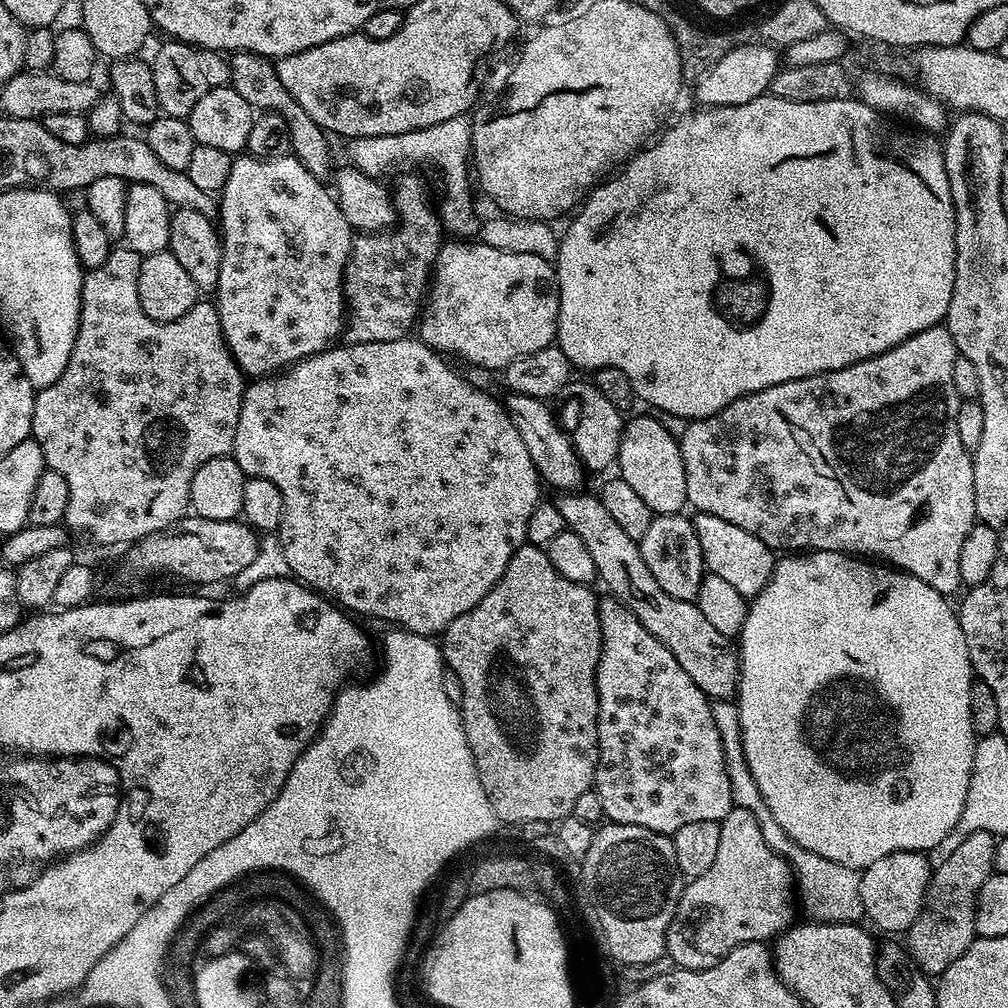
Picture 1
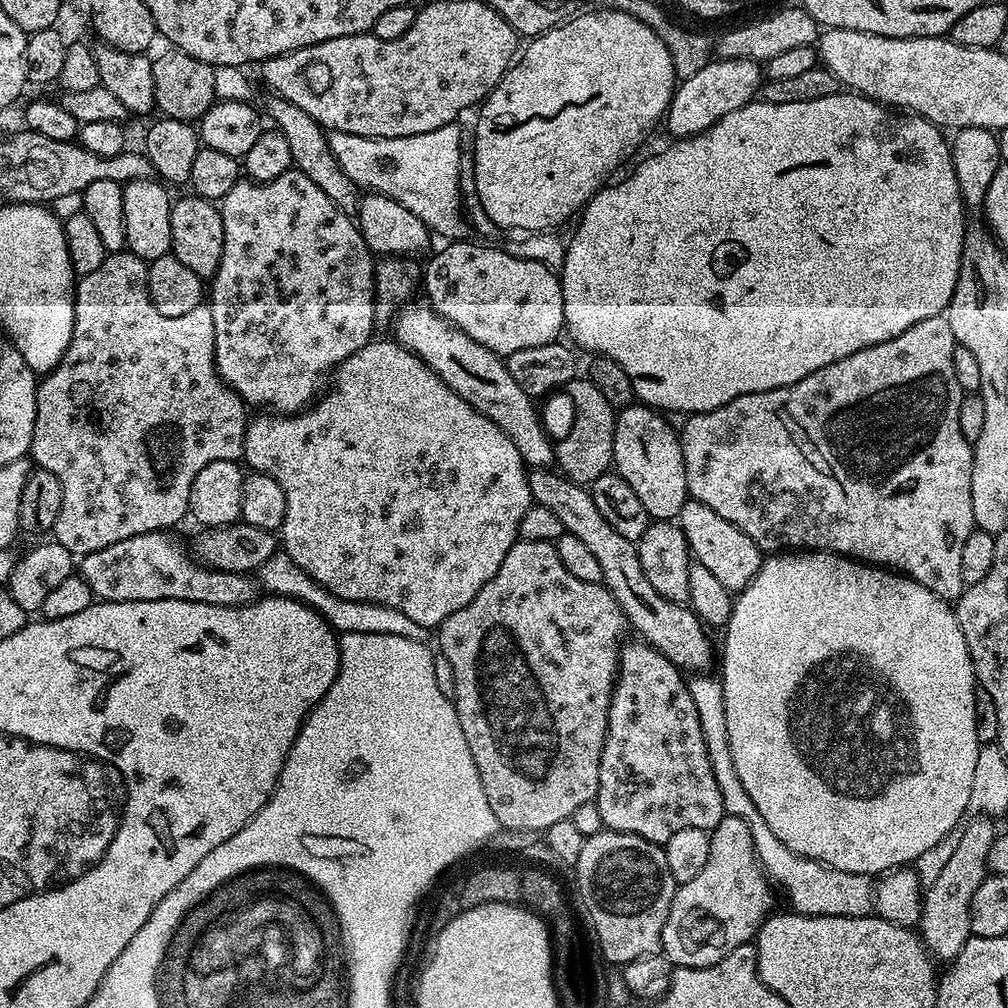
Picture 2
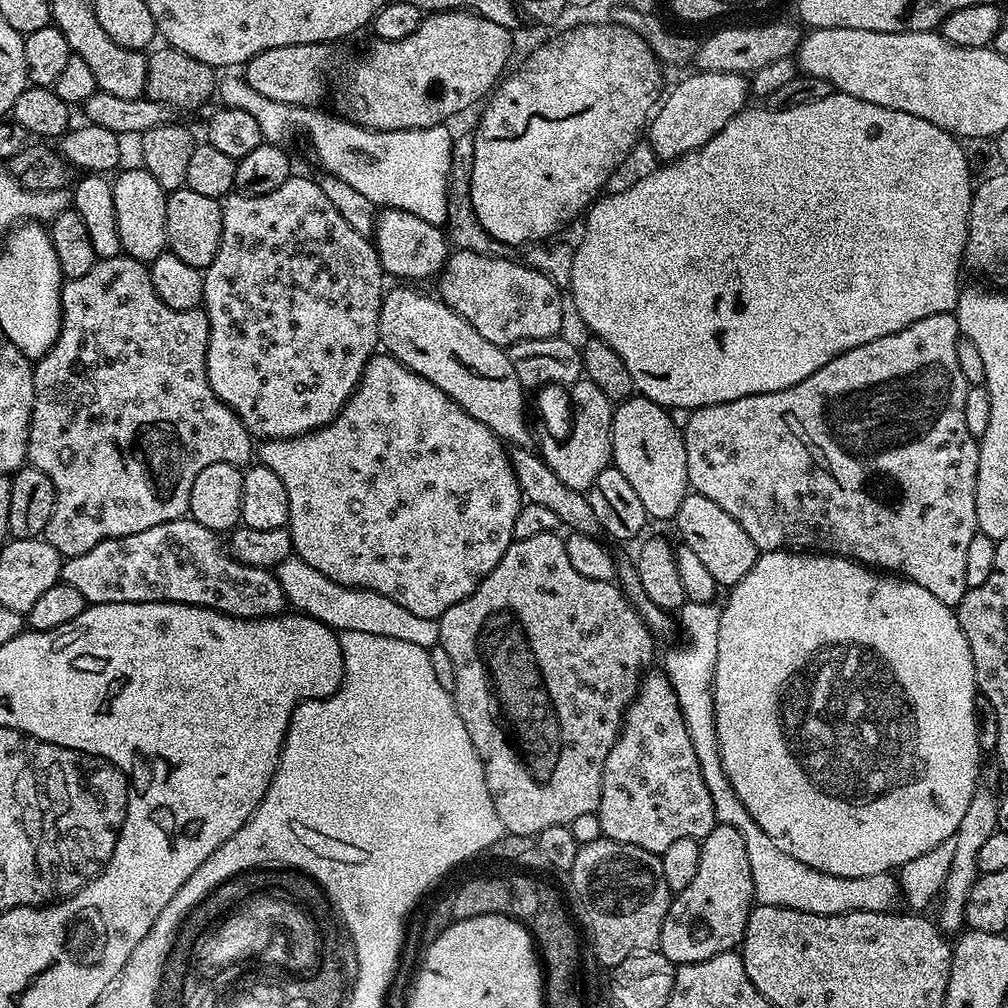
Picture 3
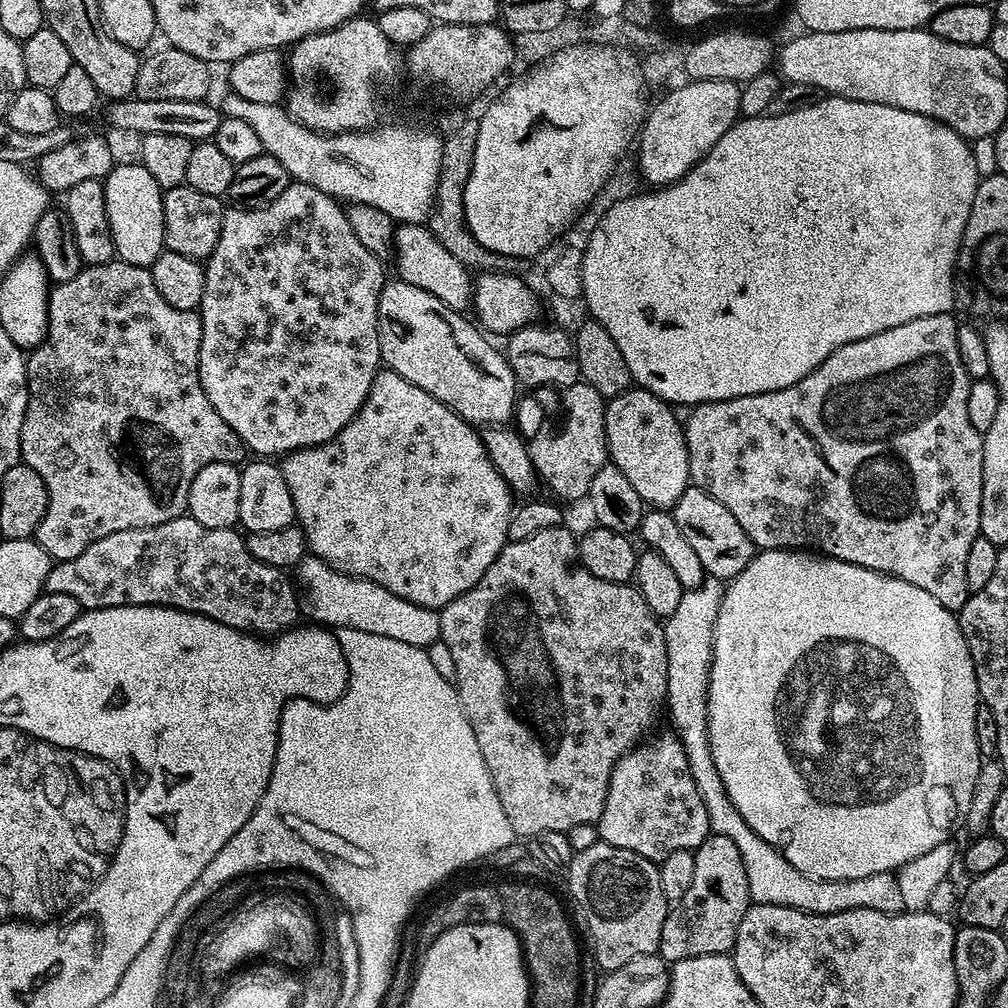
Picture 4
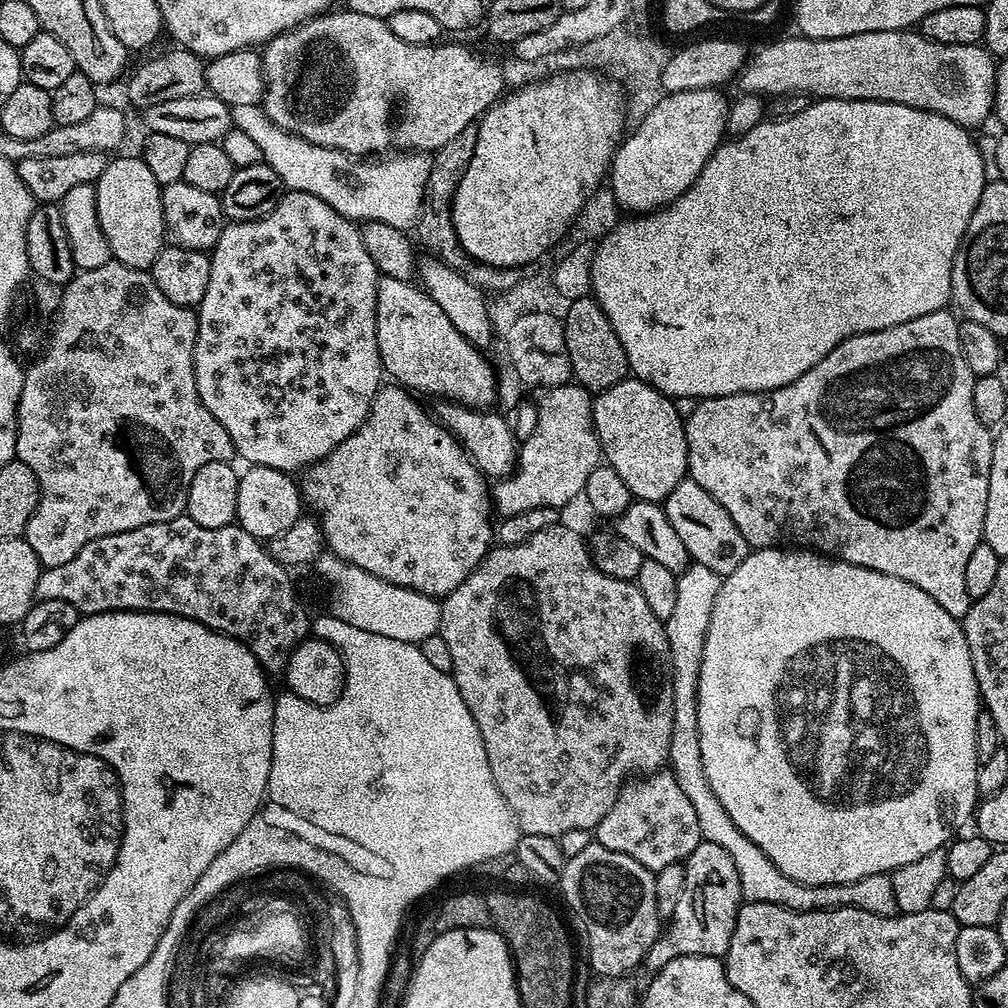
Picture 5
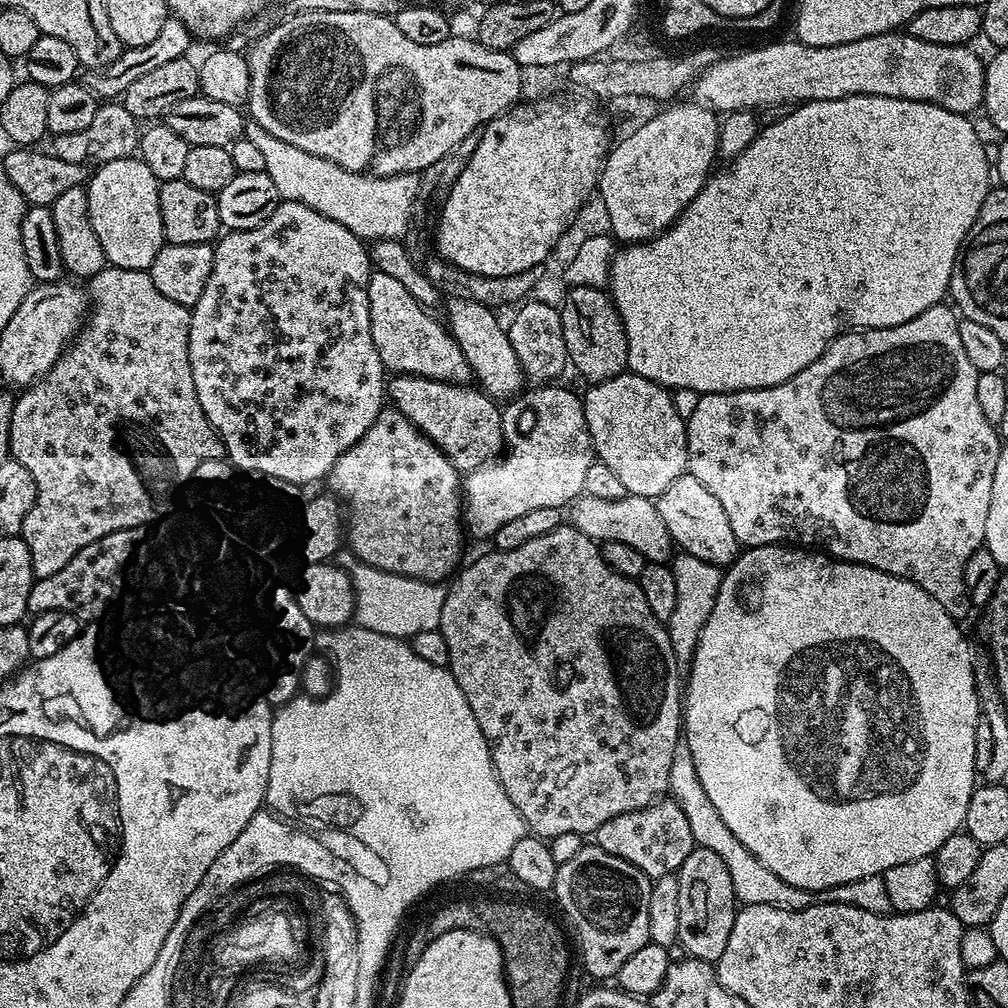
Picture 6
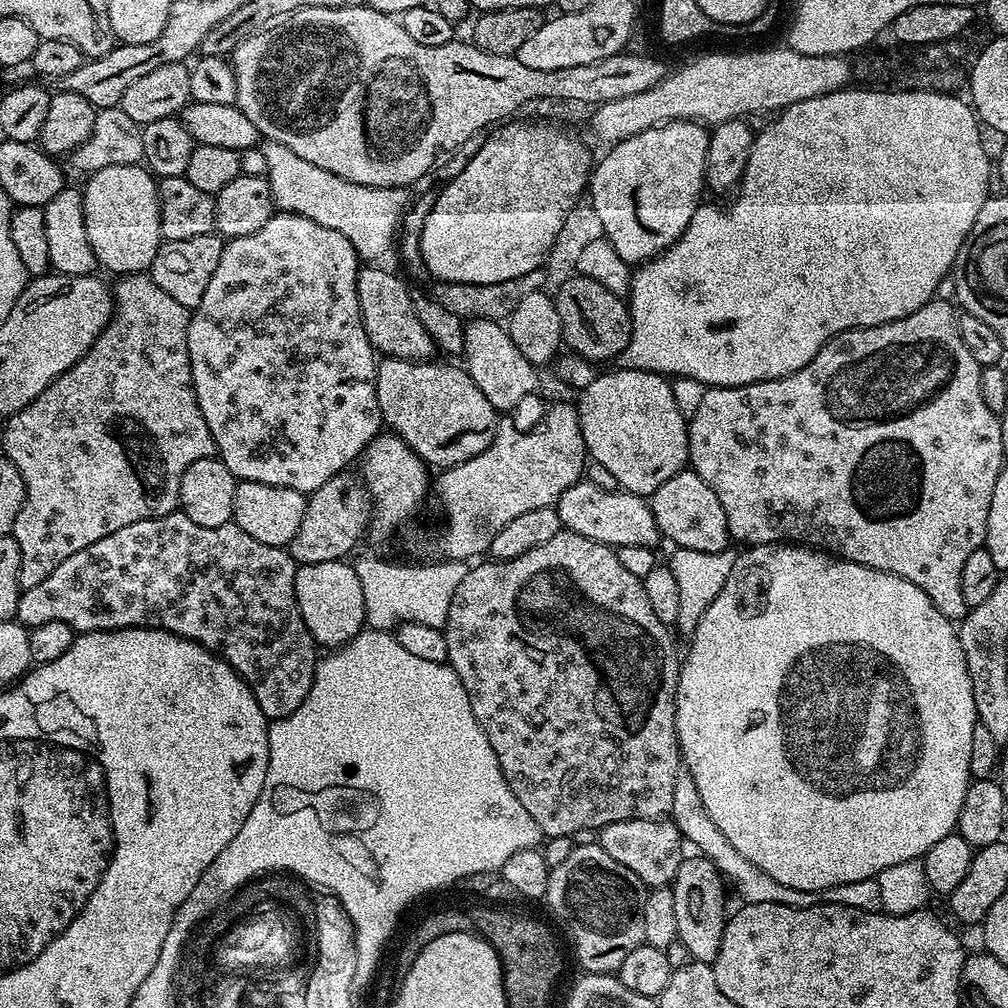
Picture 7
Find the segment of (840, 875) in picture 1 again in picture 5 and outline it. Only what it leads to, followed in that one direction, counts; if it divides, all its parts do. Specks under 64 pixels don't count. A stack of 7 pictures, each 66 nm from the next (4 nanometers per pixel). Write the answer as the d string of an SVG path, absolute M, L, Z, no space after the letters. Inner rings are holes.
M695 562L689 563L688 569L676 577L678 594L674 610L670 618L664 621L666 638L670 642L674 678L674 730L670 734L668 764L678 786L682 786L686 798L690 798L694 805L701 837L714 842L714 846L722 846L722 850L726 850L726 854L734 858L740 895L747 903L770 902L774 906L799 912L823 912L826 908L861 908L879 916L897 915L898 901L894 896L889 873L879 872L858 878L854 882L826 886L799 884L786 878L786 874L782 874L782 870L778 870L778 866L774 866L774 862L770 862L770 858L766 858L766 854L762 854L762 850L758 850L758 846L754 846L754 842L750 842L750 838L746 838L746 834L742 834L742 830L734 826L730 814L726 814L726 806L722 806L722 802L718 802L718 794L710 790L706 770L702 770L702 746L698 746L698 678L702 670L702 650L706 646L710 614L714 610L714 598L718 598L721 579L720 575L708 567Z

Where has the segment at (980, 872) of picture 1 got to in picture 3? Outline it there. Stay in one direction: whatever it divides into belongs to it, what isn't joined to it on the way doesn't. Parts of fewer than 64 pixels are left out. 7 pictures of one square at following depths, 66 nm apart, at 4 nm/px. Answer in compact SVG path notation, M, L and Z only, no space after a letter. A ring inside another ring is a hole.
M984 786L977 787L976 792L970 798L970 806L966 806L966 814L962 822L958 822L958 830L951 841L954 858L951 859L949 873L946 874L942 895L939 897L940 920L938 927L945 934L956 934L965 927L964 911L966 910L966 898L974 886L978 870L978 850L990 838L990 834L998 831L998 806L1000 805L997 793L991 792Z

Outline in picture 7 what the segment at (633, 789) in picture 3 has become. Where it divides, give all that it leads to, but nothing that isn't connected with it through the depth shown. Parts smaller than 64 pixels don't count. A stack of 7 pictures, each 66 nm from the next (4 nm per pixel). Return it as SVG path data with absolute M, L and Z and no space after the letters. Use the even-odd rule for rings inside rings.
M671 818L611 823L599 829L598 836L600 848L606 850L614 861L634 870L634 874L638 874L649 889L669 887L676 879L678 866L686 859L680 831Z

